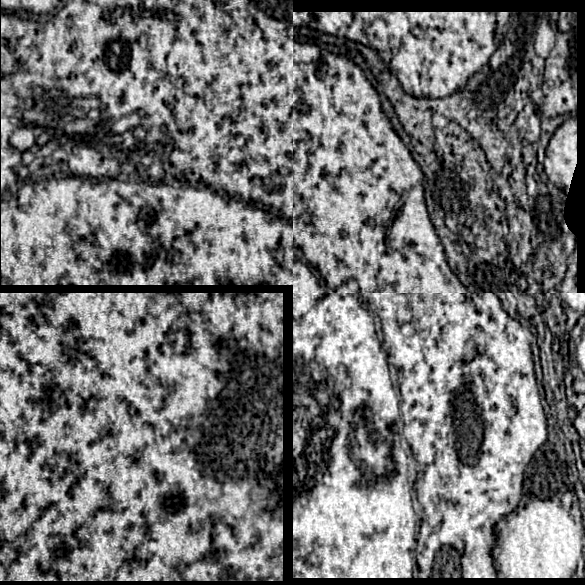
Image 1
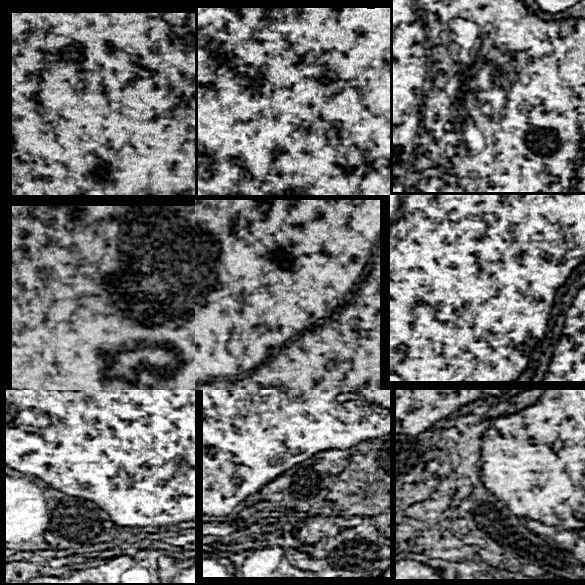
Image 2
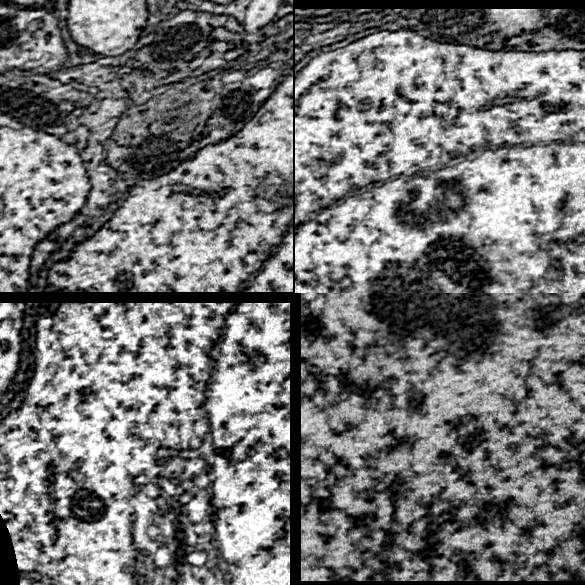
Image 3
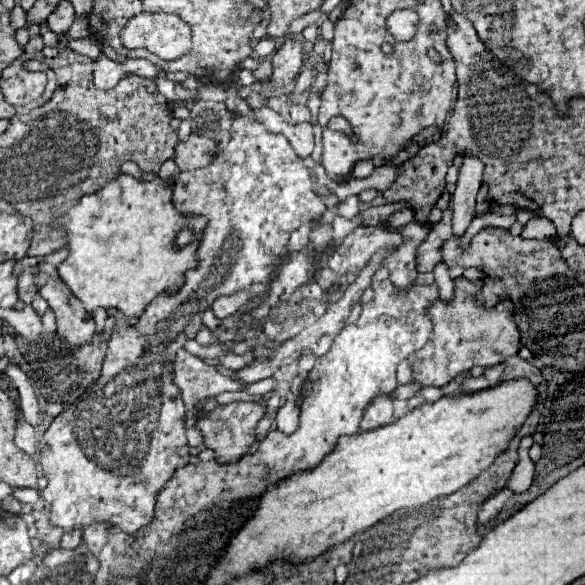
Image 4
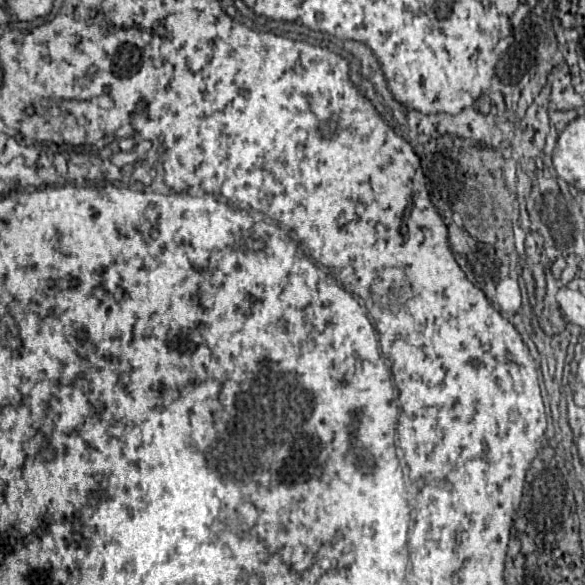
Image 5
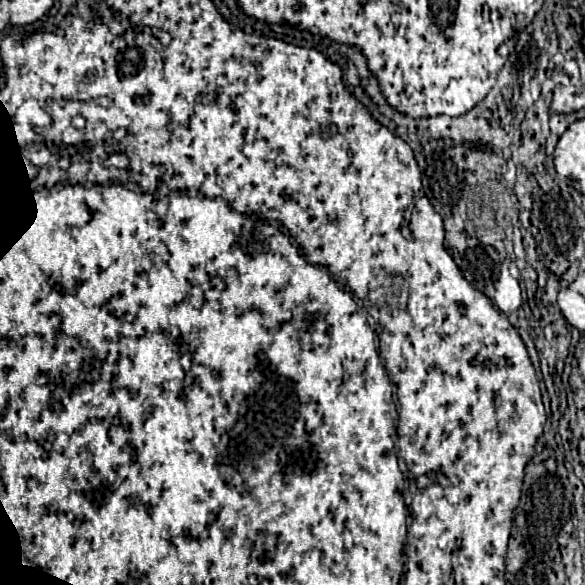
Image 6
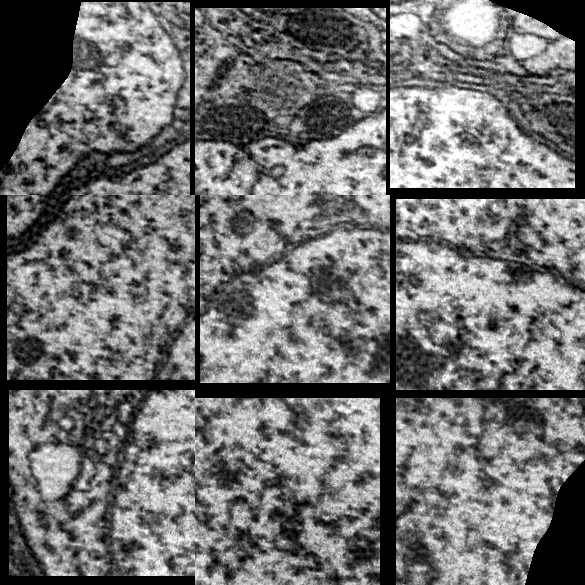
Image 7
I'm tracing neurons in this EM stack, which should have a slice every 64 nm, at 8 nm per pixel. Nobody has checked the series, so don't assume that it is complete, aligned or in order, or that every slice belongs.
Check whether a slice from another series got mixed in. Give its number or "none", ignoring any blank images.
4

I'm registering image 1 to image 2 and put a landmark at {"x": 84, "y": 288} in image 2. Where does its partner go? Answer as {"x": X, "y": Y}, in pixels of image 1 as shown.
{"x": 301, "y": 505}

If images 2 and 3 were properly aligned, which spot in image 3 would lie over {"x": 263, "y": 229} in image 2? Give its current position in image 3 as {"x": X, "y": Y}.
{"x": 336, "y": 349}

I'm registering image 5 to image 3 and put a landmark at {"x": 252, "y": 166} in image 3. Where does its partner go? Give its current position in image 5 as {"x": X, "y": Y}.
{"x": 423, "y": 272}

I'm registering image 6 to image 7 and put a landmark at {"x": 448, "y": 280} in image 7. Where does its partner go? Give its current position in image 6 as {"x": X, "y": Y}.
{"x": 361, "y": 426}

